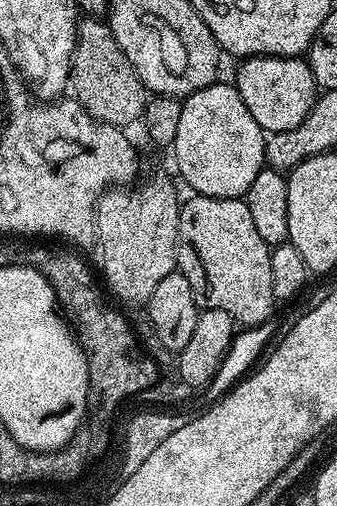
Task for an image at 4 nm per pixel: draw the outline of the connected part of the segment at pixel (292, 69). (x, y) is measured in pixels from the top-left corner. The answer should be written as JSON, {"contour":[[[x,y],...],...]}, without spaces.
{"contour":[[[252,55],[244,58],[233,85],[245,101],[245,109],[253,113],[253,121],[261,125],[264,133],[284,131],[301,125],[317,98],[315,78],[306,58],[286,59],[276,55]]]}

